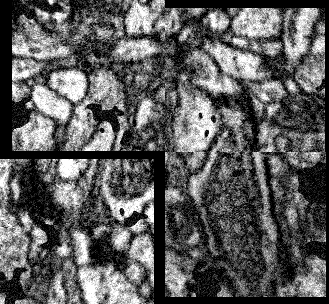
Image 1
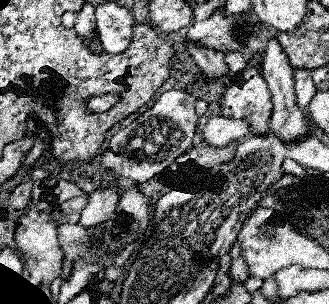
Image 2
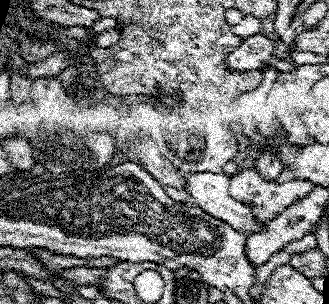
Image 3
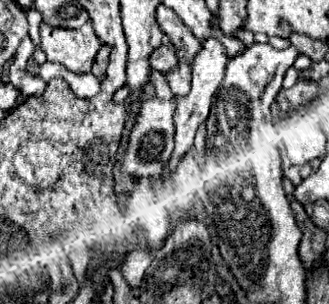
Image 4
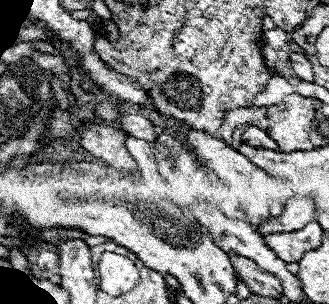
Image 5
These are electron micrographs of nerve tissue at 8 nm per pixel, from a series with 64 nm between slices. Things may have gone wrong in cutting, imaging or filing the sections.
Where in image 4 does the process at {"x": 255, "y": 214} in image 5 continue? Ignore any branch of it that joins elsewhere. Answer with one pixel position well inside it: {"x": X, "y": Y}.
{"x": 165, "y": 59}

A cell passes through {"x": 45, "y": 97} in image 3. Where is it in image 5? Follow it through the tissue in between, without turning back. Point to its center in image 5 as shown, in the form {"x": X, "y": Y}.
{"x": 56, "y": 64}

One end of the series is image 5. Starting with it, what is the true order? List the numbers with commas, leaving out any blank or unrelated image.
5, 4, 3, 2, 1

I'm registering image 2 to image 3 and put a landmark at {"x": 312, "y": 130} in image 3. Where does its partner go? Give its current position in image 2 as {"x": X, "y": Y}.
{"x": 209, "y": 20}

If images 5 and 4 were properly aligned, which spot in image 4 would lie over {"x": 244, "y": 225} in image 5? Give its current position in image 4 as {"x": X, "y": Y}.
{"x": 195, "y": 59}

